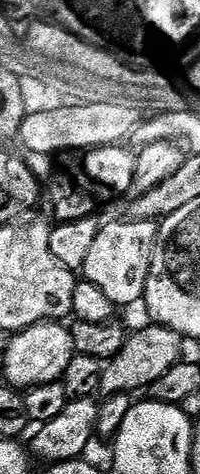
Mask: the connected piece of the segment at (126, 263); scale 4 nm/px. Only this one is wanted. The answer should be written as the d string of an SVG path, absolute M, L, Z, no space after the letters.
M113 221L102 224L99 235L95 235L95 243L87 254L87 263L83 270L84 280L95 283L107 299L115 307L121 305L133 305L142 300L147 287L147 275L151 271L151 259L153 248L157 242L158 222L135 221Z

